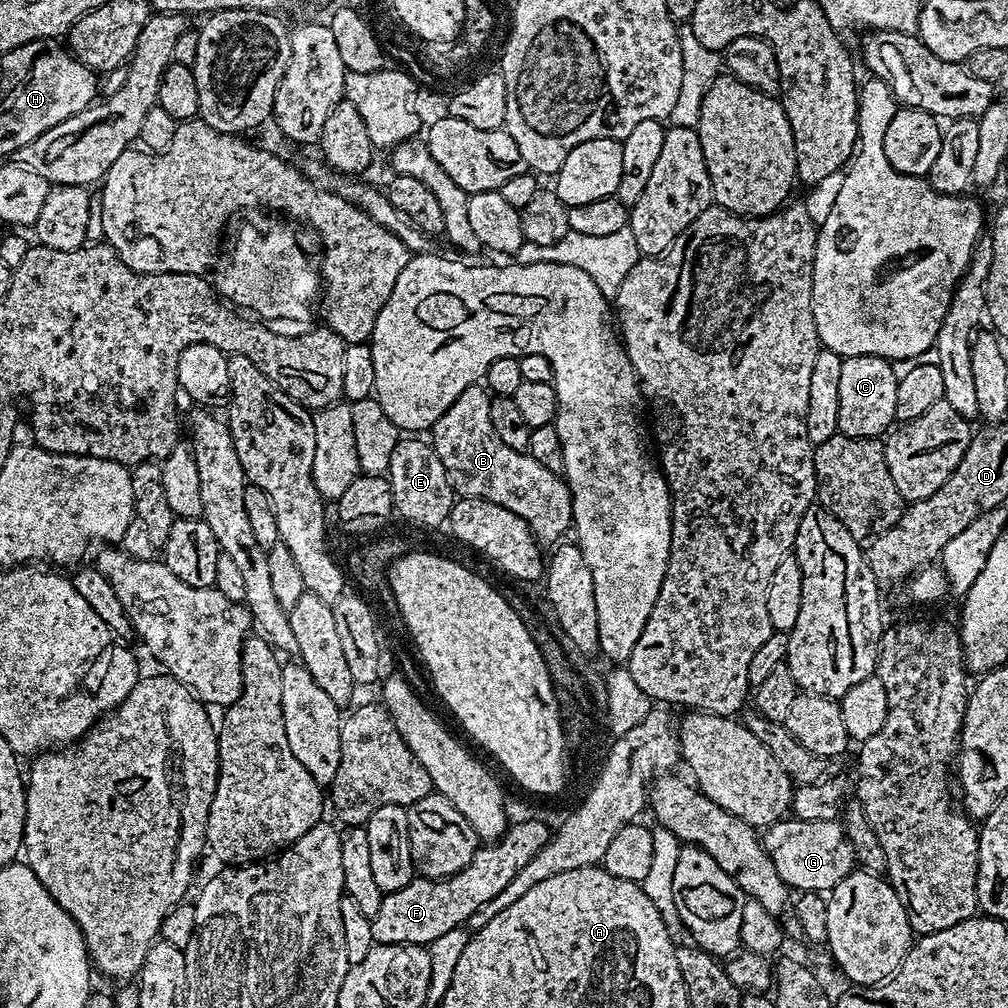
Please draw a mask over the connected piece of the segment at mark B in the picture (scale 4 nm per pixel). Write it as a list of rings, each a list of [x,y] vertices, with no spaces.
[[[479,383],[471,384],[458,398],[454,398],[454,406],[438,418],[438,422],[430,429],[430,443],[442,466],[448,472],[448,480],[452,483],[452,491],[457,497],[473,496],[494,502],[498,506],[506,506],[518,518],[528,523],[537,540],[541,542],[556,542],[561,539],[564,531],[569,531],[572,524],[572,493],[569,492],[567,483],[558,478],[557,473],[548,472],[546,466],[542,466],[527,452],[510,450],[498,434],[494,434],[494,425],[490,422],[490,396]]]

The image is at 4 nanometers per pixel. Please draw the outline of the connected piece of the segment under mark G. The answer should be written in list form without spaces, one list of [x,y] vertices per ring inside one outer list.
[[[777,819],[762,832],[764,852],[774,864],[774,870],[778,870],[782,882],[797,893],[831,893],[836,884],[842,882],[842,878],[849,876],[857,867],[856,855],[844,834],[843,823],[839,819],[784,819]]]

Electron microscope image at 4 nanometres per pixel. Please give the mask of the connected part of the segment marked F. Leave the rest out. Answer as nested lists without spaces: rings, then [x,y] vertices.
[[[520,820],[509,823],[504,829],[504,835],[498,840],[485,843],[477,847],[472,860],[458,874],[449,876],[447,880],[429,880],[427,878],[414,878],[405,888],[397,892],[387,893],[378,906],[378,914],[371,917],[372,921],[372,939],[378,944],[423,944],[431,946],[435,940],[442,938],[446,930],[467,925],[471,921],[472,915],[478,911],[494,894],[506,890],[506,886],[538,854],[538,850],[546,843],[550,835],[550,828],[547,828],[540,820]]]

